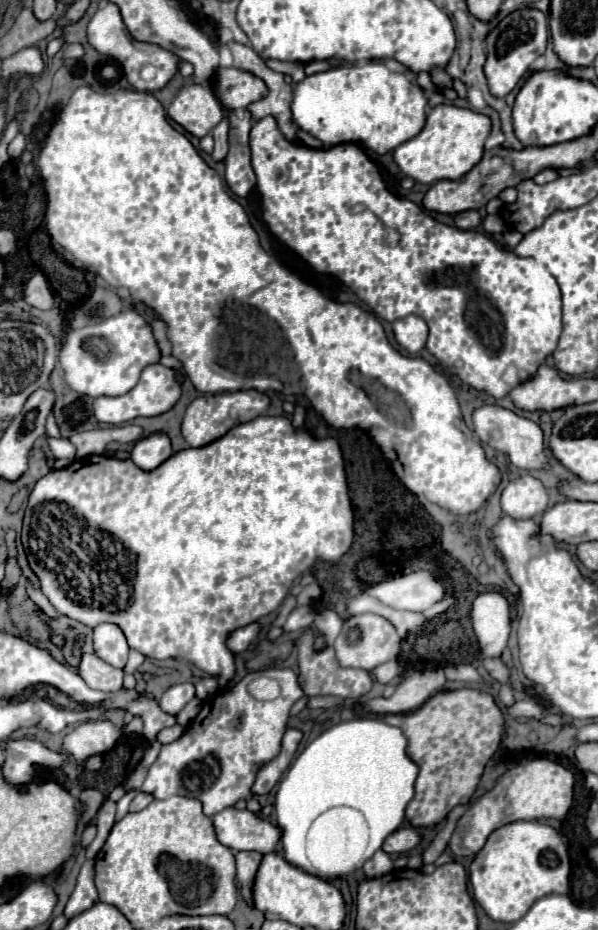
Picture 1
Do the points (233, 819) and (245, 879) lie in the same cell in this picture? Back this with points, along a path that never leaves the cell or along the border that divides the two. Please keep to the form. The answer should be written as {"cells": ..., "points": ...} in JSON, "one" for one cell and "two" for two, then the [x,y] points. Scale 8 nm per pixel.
{"cells":"two","points":[[235,852],[256,851],[263,855]]}

